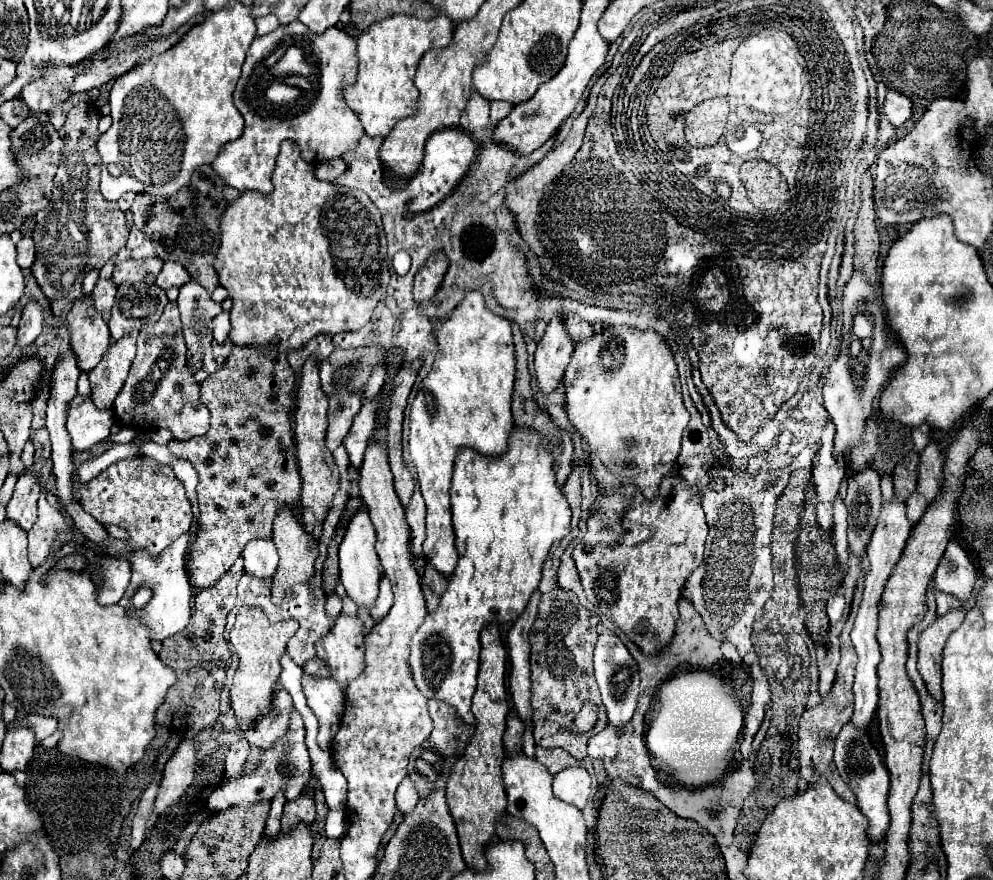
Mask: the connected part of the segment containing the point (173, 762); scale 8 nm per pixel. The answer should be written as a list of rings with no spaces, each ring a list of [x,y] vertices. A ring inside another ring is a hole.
[[[183,740],[179,744],[177,752],[171,756],[171,760],[165,764],[163,782],[161,782],[157,798],[155,798],[153,814],[157,814],[157,816],[165,814],[187,792],[187,788],[193,782],[195,752],[197,750],[195,750],[193,740]]]

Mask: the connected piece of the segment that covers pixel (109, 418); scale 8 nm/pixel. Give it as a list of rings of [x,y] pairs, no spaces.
[[[75,396],[69,404],[69,416],[67,416],[67,432],[71,436],[75,450],[87,450],[97,442],[107,440],[111,434],[111,426],[115,422],[115,416],[111,410],[103,412],[91,404],[91,398]]]

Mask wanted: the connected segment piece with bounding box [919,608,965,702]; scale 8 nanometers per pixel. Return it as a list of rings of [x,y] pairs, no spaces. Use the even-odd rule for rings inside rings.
[[[951,610],[937,618],[931,628],[919,636],[919,672],[929,694],[941,702],[941,652],[951,632],[955,632],[965,618],[965,610]]]

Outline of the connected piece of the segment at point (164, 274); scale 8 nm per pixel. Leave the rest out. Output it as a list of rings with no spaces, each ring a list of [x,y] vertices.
[[[165,262],[163,264],[163,270],[159,272],[155,284],[163,290],[169,290],[169,288],[181,288],[183,284],[187,284],[191,280],[189,272],[183,270],[179,264],[175,262]]]

